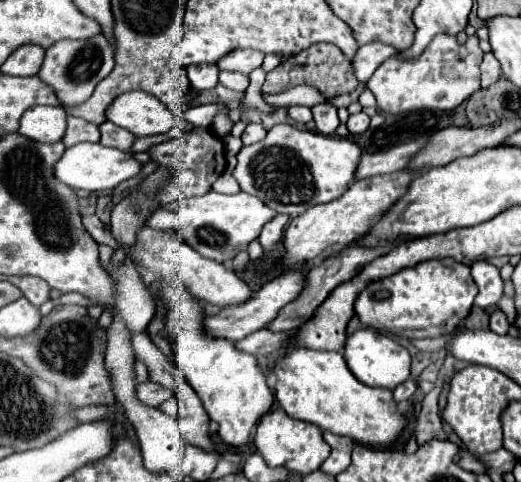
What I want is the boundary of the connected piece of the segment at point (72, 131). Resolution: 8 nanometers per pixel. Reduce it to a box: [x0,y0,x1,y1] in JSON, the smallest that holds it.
[63,117,99,147]

